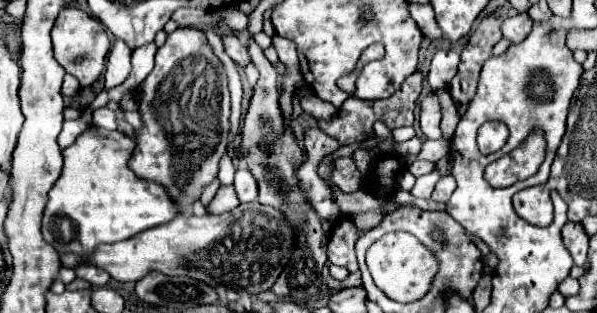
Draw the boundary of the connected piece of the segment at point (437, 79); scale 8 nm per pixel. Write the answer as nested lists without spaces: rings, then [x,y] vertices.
[[[442,49],[432,57],[430,71],[428,71],[428,83],[432,91],[446,89],[448,81],[452,81],[452,77],[456,75],[458,61],[460,61],[460,55],[452,49]]]

